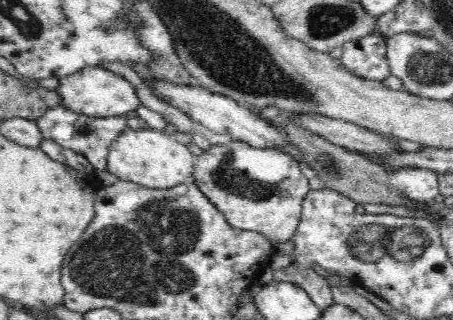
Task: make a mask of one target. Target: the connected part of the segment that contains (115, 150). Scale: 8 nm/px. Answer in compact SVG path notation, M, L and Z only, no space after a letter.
M149 127L143 130L127 128L110 145L107 156L109 173L126 183L132 182L151 189L193 184L194 160L187 146L175 140L173 135Z

